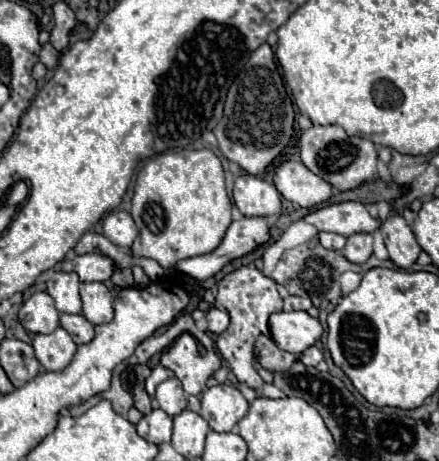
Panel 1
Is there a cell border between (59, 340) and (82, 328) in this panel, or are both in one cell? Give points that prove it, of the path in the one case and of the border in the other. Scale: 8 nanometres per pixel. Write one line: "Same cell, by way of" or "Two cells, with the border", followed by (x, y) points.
Two cells, with the border (60, 325), (61, 328), (64, 328), (69, 333), (69, 336), (71, 336), (73, 342), (75, 342), (75, 344), (78, 347)

